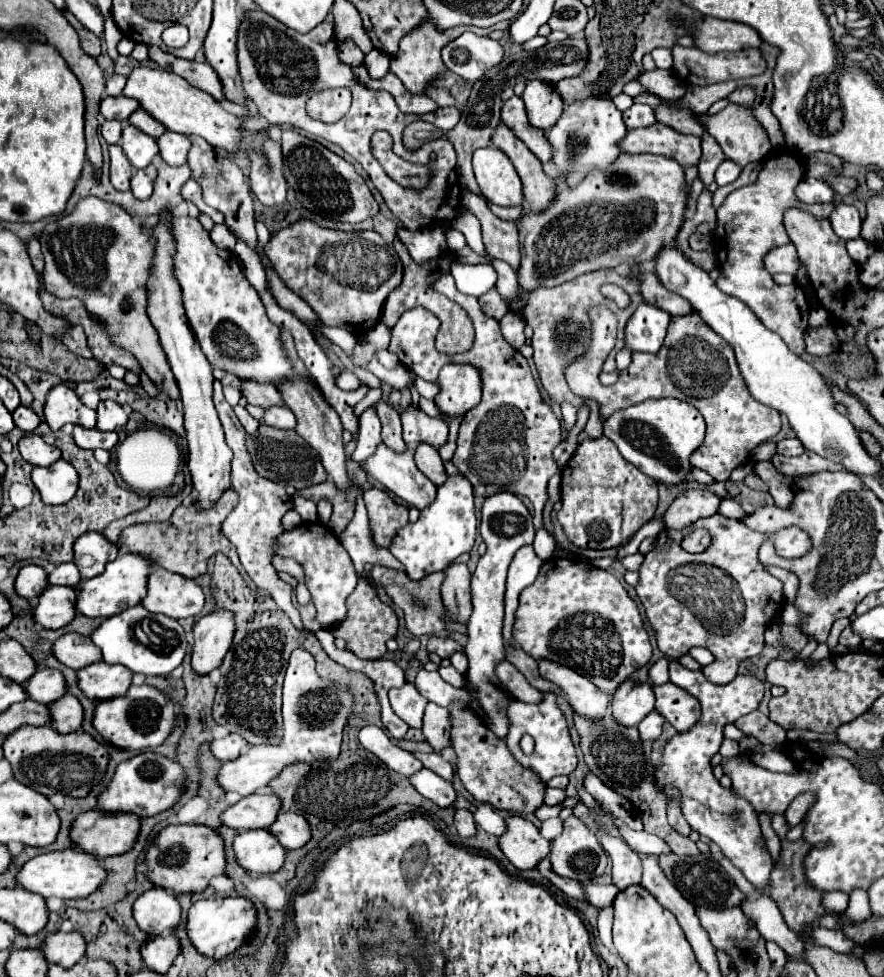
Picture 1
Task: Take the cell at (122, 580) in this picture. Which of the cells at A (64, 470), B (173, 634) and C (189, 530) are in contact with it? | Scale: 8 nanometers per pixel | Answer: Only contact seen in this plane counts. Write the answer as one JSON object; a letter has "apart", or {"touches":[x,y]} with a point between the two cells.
{"A":"apart","B":{"touches":[121,610]},"C":{"touches":[143,555]}}

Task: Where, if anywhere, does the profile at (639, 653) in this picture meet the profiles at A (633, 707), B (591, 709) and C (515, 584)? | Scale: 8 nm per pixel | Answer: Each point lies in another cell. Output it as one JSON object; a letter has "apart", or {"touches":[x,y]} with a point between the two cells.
{"A":{"touches":[618,686]},"B":{"touches":[579,673]},"C":{"touches":[517,604]}}

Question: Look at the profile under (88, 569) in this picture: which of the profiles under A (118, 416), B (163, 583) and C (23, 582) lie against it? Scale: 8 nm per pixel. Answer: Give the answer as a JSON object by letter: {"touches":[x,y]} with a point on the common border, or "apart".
{"A":"apart","B":"apart","C":"apart"}

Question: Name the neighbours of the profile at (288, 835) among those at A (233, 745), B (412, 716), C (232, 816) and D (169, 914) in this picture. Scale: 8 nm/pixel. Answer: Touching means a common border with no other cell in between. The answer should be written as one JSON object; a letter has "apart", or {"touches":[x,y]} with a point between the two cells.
{"A":"apart","B":"apart","C":{"touches":[274,819]},"D":"apart"}

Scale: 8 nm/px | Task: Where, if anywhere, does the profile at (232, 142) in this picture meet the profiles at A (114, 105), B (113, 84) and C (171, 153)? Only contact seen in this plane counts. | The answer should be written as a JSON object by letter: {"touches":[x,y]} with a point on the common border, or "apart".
{"A":{"touches":[132,98]},"B":{"touches":[124,85]},"C":{"touches":[178,132]}}

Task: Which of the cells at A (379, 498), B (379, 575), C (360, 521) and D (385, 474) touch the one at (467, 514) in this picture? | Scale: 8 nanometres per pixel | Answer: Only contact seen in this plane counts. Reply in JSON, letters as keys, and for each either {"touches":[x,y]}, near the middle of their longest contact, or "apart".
{"A":{"touches":[395,532]},"B":{"touches":[423,578]},"C":{"touches":[396,559]},"D":{"touches":[432,501]}}

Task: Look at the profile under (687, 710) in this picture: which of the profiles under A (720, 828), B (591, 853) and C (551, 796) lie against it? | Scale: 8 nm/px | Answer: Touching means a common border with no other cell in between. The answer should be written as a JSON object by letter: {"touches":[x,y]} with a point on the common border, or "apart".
{"A":{"touches":[698,702]},"B":"apart","C":"apart"}

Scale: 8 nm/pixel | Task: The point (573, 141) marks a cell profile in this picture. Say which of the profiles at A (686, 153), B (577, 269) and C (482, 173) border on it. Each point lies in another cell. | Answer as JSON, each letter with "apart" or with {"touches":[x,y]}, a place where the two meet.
{"A":{"touches":[621,140]},"B":{"touches":[602,168]},"C":"apart"}

